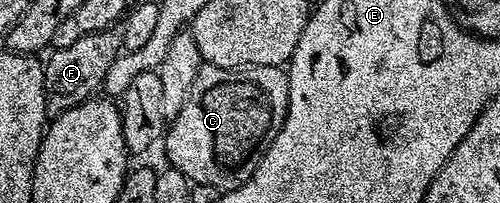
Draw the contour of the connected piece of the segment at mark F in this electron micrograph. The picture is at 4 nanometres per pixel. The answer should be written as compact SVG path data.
M118 26L105 28L91 36L80 38L72 46L54 48L45 57L42 69L46 87L47 113L51 117L59 116L62 112L72 110L85 100L91 99L97 93L94 91L97 88L99 91L103 87L108 74L108 66L112 66L112 62L122 51L122 29Z

